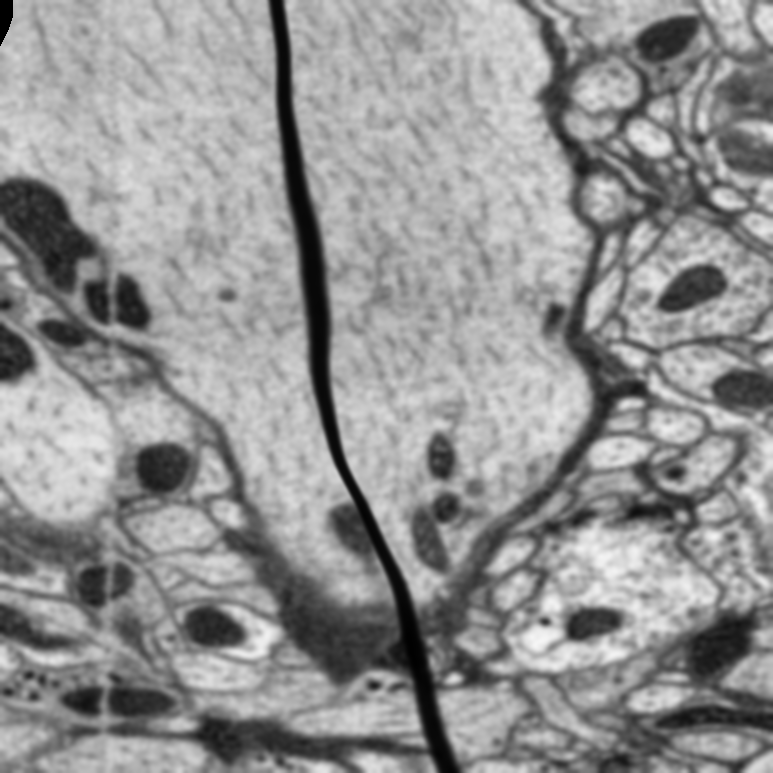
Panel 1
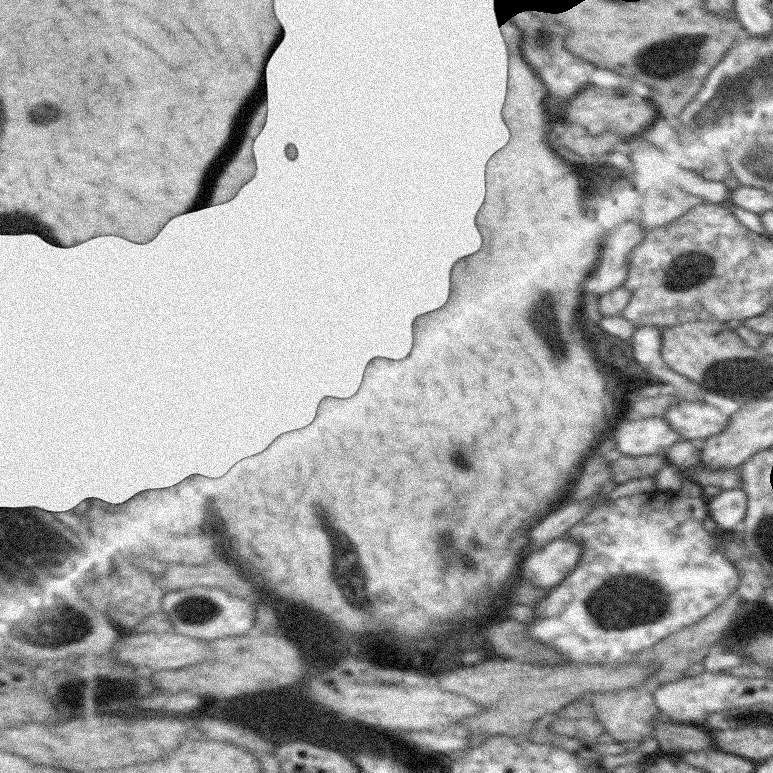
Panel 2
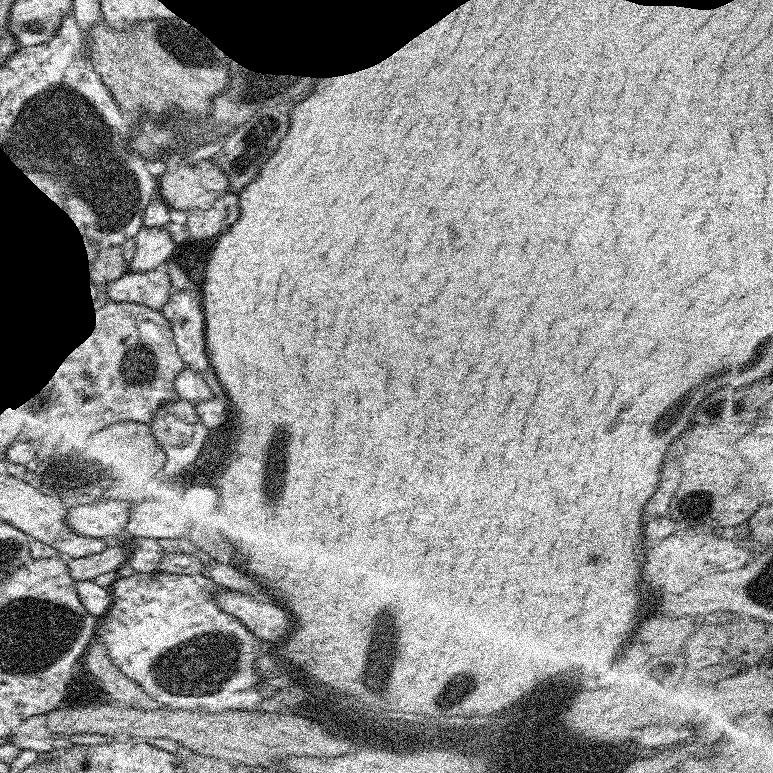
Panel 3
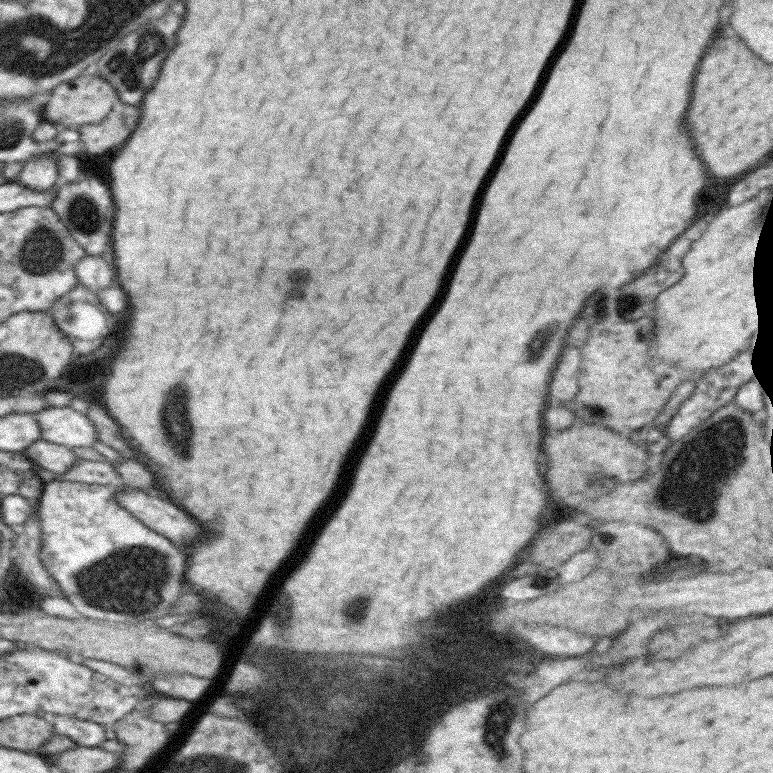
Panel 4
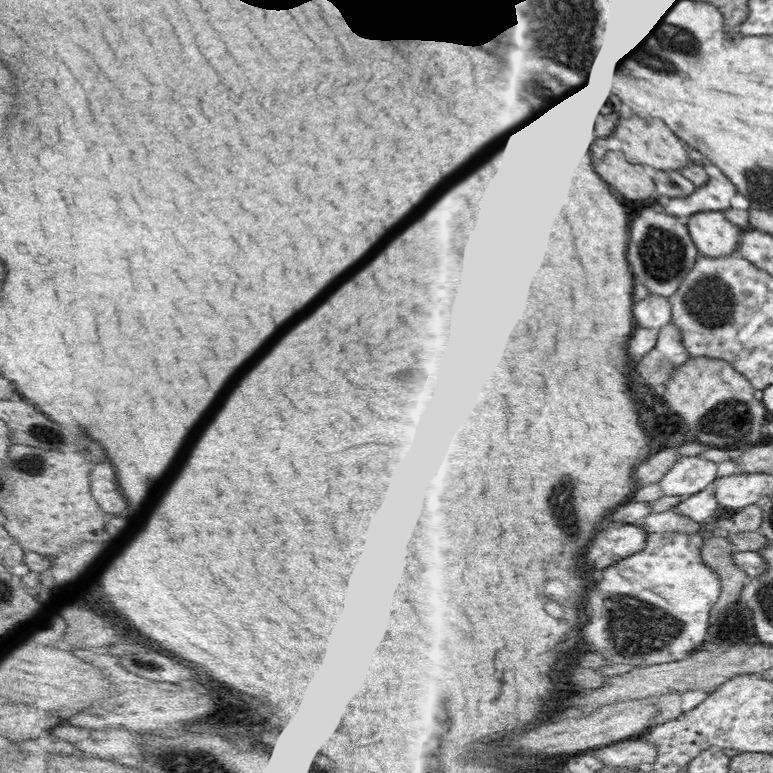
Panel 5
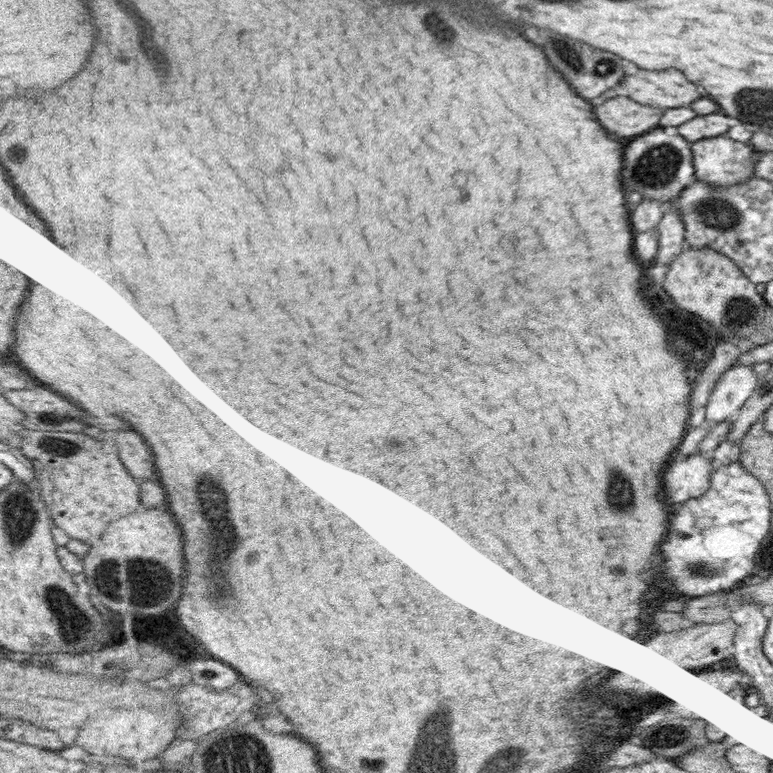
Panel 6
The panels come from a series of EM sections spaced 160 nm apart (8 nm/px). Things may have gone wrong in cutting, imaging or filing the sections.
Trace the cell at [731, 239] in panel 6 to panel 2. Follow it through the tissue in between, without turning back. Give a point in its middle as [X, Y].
[756, 271]

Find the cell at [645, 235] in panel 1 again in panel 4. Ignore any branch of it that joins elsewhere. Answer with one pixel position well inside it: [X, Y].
[7, 197]

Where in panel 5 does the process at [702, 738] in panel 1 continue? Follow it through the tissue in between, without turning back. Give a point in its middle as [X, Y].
[766, 768]

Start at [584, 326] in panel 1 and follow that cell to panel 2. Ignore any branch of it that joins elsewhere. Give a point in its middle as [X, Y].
[613, 272]

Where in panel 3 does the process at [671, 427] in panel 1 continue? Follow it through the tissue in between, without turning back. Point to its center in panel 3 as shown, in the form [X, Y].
[99, 519]

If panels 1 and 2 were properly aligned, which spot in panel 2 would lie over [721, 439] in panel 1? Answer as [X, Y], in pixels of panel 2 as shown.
[726, 429]

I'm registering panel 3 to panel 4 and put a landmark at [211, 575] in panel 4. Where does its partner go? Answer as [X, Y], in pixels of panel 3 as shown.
[276, 647]

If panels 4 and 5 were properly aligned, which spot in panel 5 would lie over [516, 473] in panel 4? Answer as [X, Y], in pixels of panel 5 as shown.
[145, 553]

